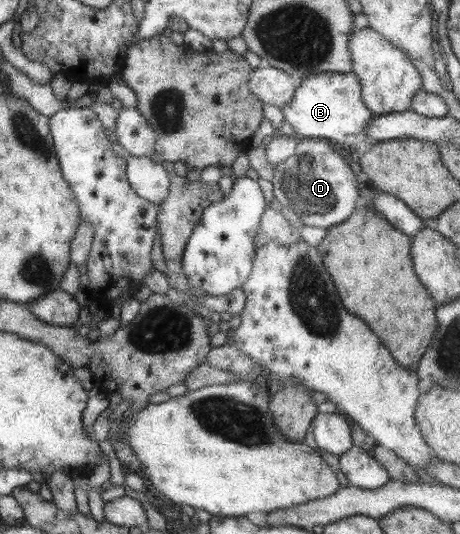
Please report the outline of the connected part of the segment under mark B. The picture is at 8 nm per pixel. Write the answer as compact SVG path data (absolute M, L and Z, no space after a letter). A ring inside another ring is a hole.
M353 72L347 73L309 73L305 75L303 79L297 81L295 91L293 91L293 97L289 103L285 103L281 107L283 112L283 119L293 127L294 136L297 138L316 138L319 140L325 140L333 142L345 147L345 149L357 149L357 153L362 149L365 149L369 144L367 143L366 133L364 133L364 127L367 125L367 121L371 119L373 115L363 104L361 100L361 84L355 77Z

